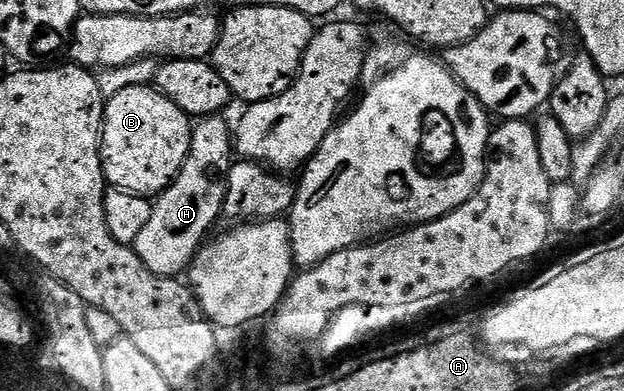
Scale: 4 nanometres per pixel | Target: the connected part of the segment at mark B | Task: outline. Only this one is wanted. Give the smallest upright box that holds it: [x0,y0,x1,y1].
[101,85,192,195]

